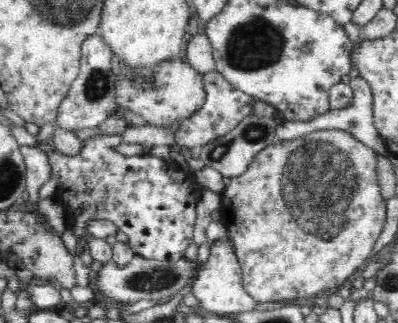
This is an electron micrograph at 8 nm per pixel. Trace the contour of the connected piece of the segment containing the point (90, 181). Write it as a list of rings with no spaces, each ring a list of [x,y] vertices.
[[[121,134],[100,135],[83,142],[79,156],[61,154],[56,148],[49,157],[51,173],[56,174],[59,183],[55,195],[67,210],[67,227],[73,231],[79,244],[86,244],[85,226],[90,219],[110,220],[128,236],[128,244],[136,255],[146,259],[176,262],[184,257],[186,248],[192,243],[192,231],[196,222],[197,194],[188,187],[183,169],[174,161],[162,160],[151,155],[127,156],[115,150],[122,144]]]

